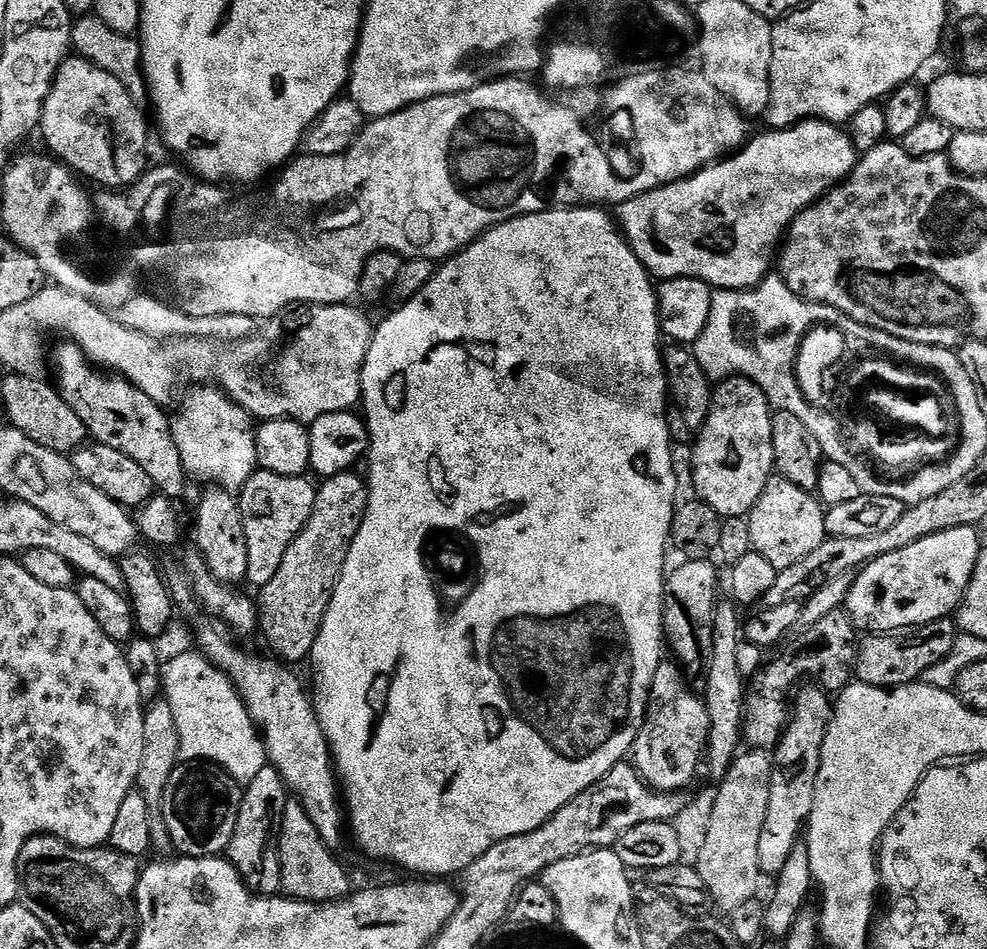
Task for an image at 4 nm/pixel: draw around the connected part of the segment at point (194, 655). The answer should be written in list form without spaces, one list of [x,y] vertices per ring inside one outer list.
[[[191,650],[163,665],[162,696],[168,701],[170,714],[174,714],[174,726],[178,726],[180,755],[185,761],[207,762],[209,765],[223,768],[238,782],[253,780],[258,775],[258,770],[269,767],[268,751],[264,748],[261,733],[244,700],[237,694],[232,679],[220,668],[215,668],[203,652]]]

